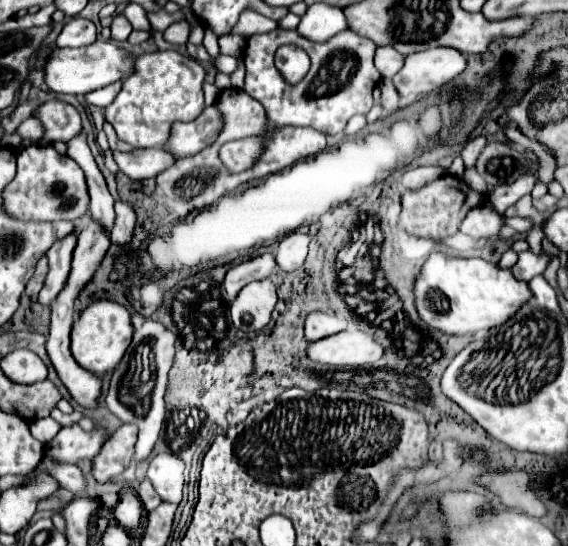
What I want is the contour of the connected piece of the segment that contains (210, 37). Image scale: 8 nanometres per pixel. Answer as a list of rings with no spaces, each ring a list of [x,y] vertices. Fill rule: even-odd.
[[[206,30],[204,34],[204,48],[206,52],[210,54],[210,58],[214,60],[216,56],[220,56],[220,50],[218,50],[218,40],[216,40],[216,34],[212,30]]]

